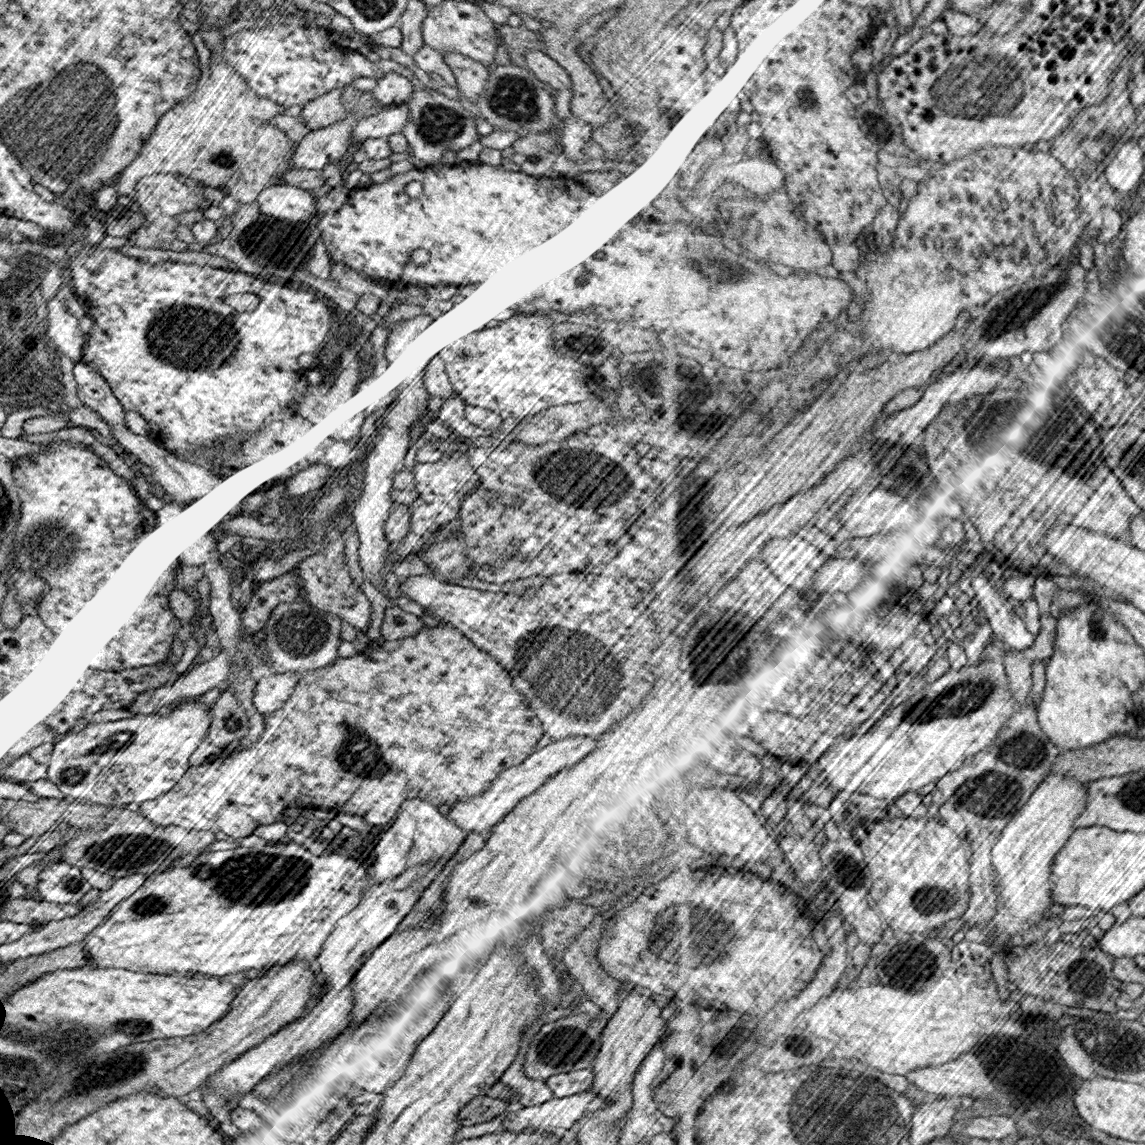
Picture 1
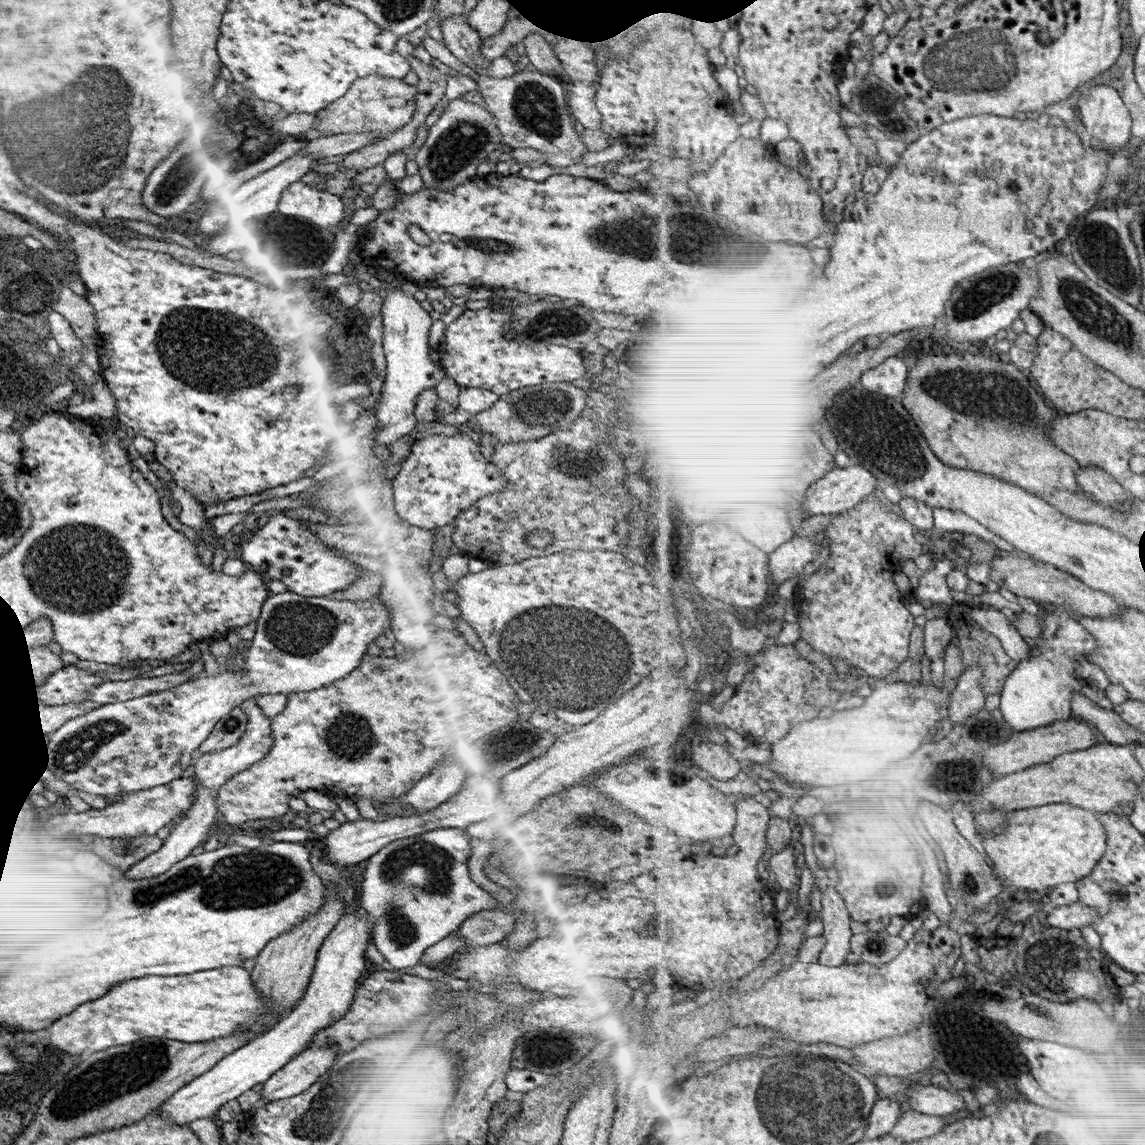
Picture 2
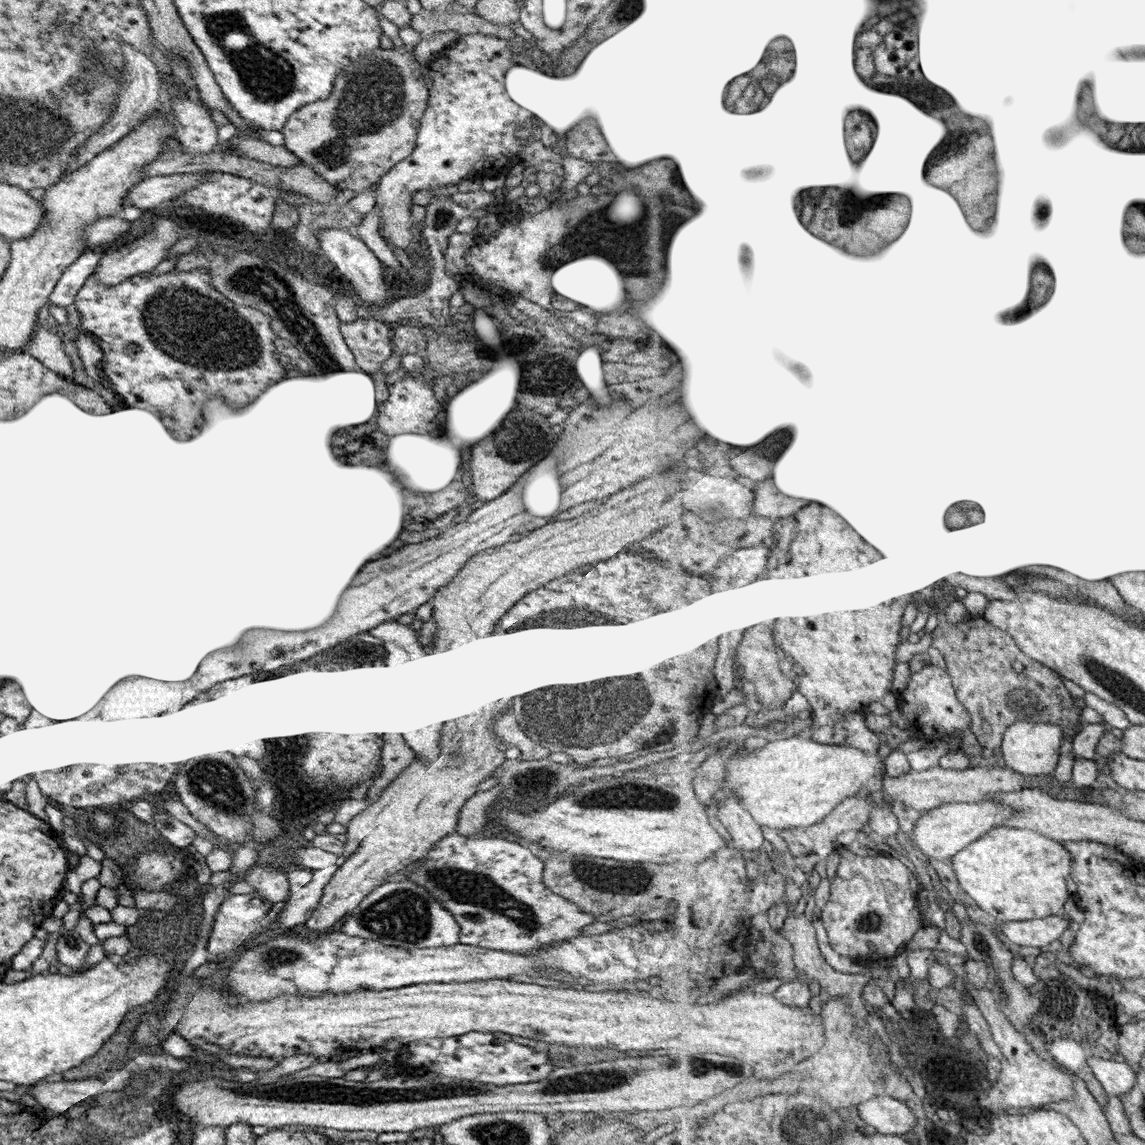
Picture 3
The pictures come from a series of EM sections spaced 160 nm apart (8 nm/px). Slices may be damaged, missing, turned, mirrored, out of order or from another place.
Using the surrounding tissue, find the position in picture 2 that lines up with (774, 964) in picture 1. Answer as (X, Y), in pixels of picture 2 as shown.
(752, 947)

